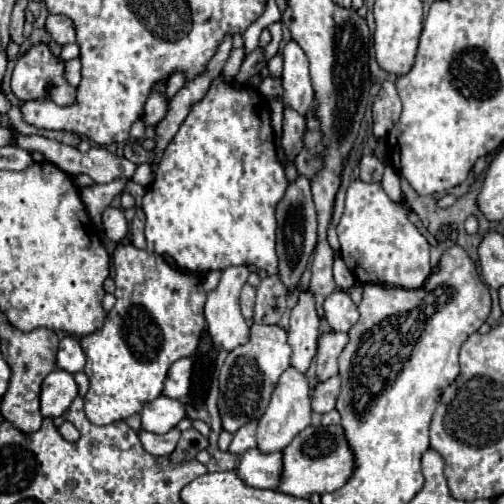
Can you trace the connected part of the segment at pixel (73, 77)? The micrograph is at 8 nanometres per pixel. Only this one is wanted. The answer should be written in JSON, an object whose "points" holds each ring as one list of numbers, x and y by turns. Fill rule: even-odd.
{"points":[[74,58,74,60,68,60,66,62,66,66,64,66,64,78,66,78,66,82,70,84,70,86,78,86,78,82,80,82,81,76,81,62,78,58]]}

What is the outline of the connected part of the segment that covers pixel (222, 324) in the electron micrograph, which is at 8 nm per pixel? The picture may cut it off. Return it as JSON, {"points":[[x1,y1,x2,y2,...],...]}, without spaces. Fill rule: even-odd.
{"points":[[230,266,230,268,222,270,222,276,220,276,218,286,216,286,212,292,208,292,204,316,206,316,206,324,208,324,208,332,210,332,210,336,212,336,212,342,214,342,218,348,234,350,236,346,248,342,250,326,248,326,248,322,244,320,244,316,242,316,242,312,240,312,240,304,238,304,240,290,242,290,242,286,246,284,248,274,250,274,248,266]]}

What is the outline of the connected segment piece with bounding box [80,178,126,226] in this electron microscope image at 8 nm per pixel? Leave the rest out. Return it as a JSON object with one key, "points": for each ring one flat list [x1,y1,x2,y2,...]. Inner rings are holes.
{"points":[[116,178,116,180,108,182,108,184,90,184,90,186,86,186,80,192,82,202,84,202,84,206,86,206,90,218,92,218,92,222,96,226,102,224,100,222,102,212,110,206,110,202,114,200,114,196,122,194,124,186,126,186,126,180,124,178]]}

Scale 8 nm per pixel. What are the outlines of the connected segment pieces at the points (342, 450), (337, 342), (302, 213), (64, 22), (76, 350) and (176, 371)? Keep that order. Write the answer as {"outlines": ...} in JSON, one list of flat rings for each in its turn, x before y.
{"outlines":[[[308,426,282,452,282,474,276,490,296,498,334,492,338,490,338,486,346,484,346,478,350,478,350,470,354,470,354,454,350,454,350,448,346,446,342,426]],[[322,332,318,336,318,354,316,354,316,378,320,382,338,374,338,356,346,346,346,334,342,332]],[[300,176,294,182,288,182,288,188,282,200,276,206,276,254,278,254,278,278,292,294,300,286,300,278,308,266,308,258,316,246,316,210,310,194,310,182,306,176]],[[48,16,46,18,46,30,52,36,52,40,60,46,74,44,74,24,66,16]],[[64,336,60,340,60,348,58,348,58,356,56,356,56,368,66,370,70,374,76,374,84,368,86,364,86,356,82,352,82,348,78,346,78,340,72,336]],[[182,358,174,362,168,370,162,394,174,400,182,400,190,390,190,376,192,376,192,358]]]}

